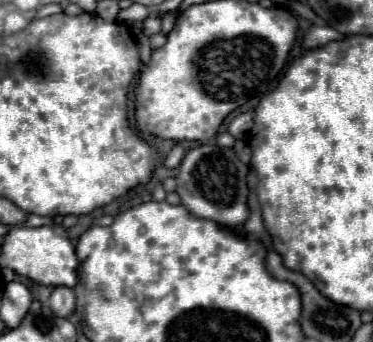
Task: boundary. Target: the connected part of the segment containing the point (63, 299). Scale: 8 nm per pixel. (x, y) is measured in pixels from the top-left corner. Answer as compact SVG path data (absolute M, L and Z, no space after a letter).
M57 287L51 297L49 297L49 307L55 315L61 315L61 317L69 317L73 311L75 311L75 293L73 289L69 287Z

